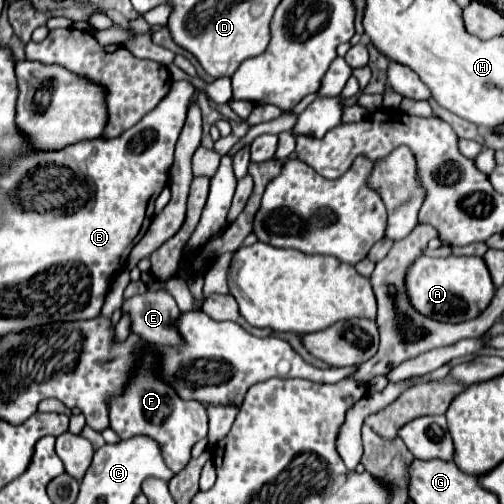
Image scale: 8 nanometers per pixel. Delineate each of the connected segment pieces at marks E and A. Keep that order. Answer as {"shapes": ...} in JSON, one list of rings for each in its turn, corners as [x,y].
{"shapes":[[[[145,292],[123,302],[123,314],[131,318],[131,332],[145,342],[163,344],[169,348],[183,346],[183,338],[177,332],[177,320],[181,310],[173,296],[167,292]]],[[[421,256],[413,268],[409,268],[409,298],[413,300],[413,306],[441,322],[465,322],[477,318],[495,298],[495,290],[489,268],[479,256]]]]}

